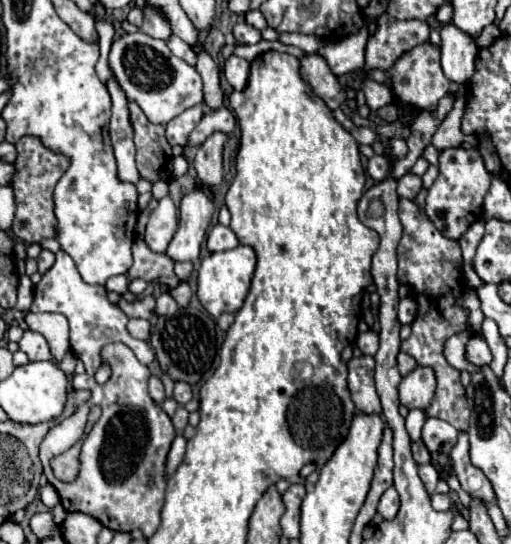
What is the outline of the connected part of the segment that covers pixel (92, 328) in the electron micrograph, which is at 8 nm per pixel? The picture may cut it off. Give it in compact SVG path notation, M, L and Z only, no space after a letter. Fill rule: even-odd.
M64 251L56 253L56 263L52 265L50 271L46 271L42 275L40 283L36 285L34 303L32 303L30 311L54 311L54 313L62 313L68 319L70 335L72 335L70 349L78 359L84 361L88 375L94 375L98 371L98 367L102 365L102 347L108 343L128 345L134 351L134 355L140 359L140 363L144 363L144 365L150 365L154 361L154 351L148 345L148 341L138 341L128 333L128 329L126 329L128 317L124 315L124 311L106 299L102 285L84 283L72 257Z

